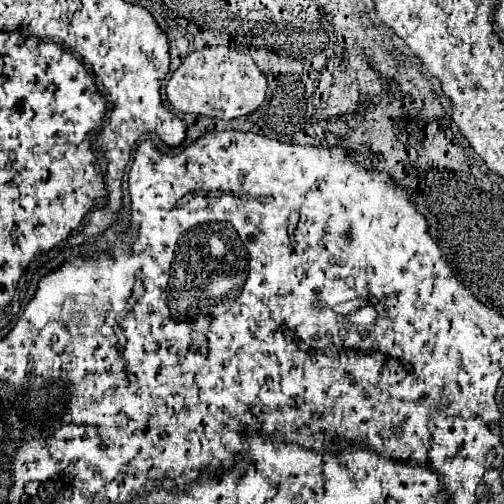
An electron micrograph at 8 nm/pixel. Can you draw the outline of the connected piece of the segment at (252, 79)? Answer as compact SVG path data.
M207 46L193 50L183 60L183 64L171 74L165 94L169 104L179 112L233 120L257 110L265 98L265 90L265 76L249 56L225 46Z

